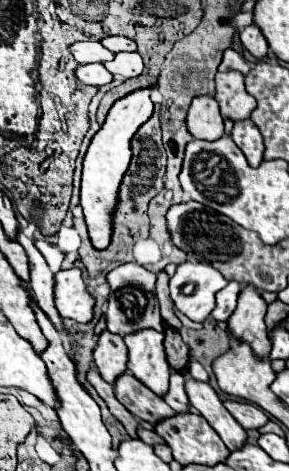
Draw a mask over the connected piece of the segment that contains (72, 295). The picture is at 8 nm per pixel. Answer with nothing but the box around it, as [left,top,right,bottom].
[55,269,95,323]

